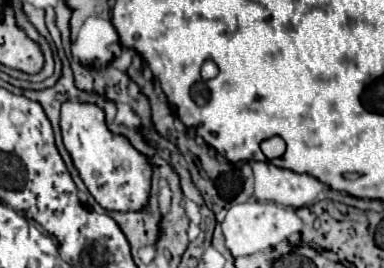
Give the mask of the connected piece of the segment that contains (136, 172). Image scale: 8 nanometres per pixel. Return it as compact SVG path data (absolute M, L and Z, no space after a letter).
M68 100L62 104L60 128L64 146L70 152L80 178L102 208L118 212L140 212L148 206L152 164L130 144L128 138L108 130L102 108L88 102Z

